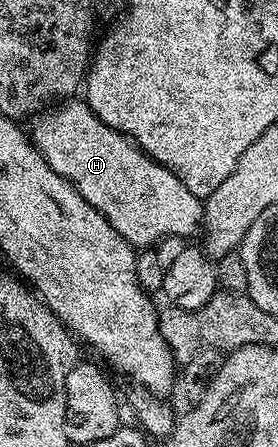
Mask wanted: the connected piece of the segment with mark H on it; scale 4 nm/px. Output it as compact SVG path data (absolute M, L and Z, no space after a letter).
M85 99L63 100L53 108L39 112L33 117L31 124L34 125L28 128L28 135L34 149L44 158L44 162L48 162L48 166L56 170L56 174L68 180L84 198L84 202L95 208L126 241L134 245L135 249L149 249L165 236L194 236L197 232L199 235L203 227L204 207L200 197L192 194L192 190L188 190L188 186L184 186L184 182L180 182L180 178L176 178L172 170L153 160L130 137L100 122L100 118L96 118L96 114L88 107Z

